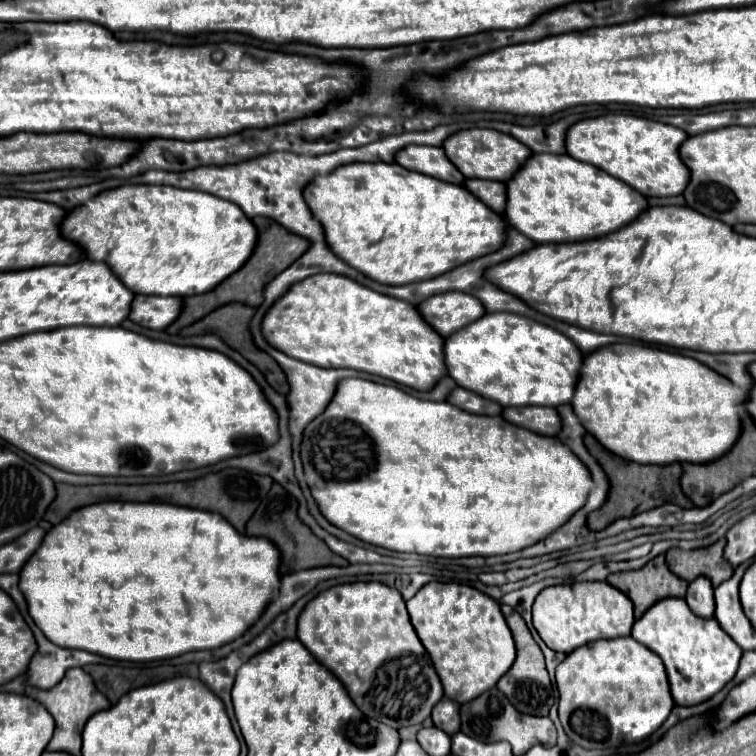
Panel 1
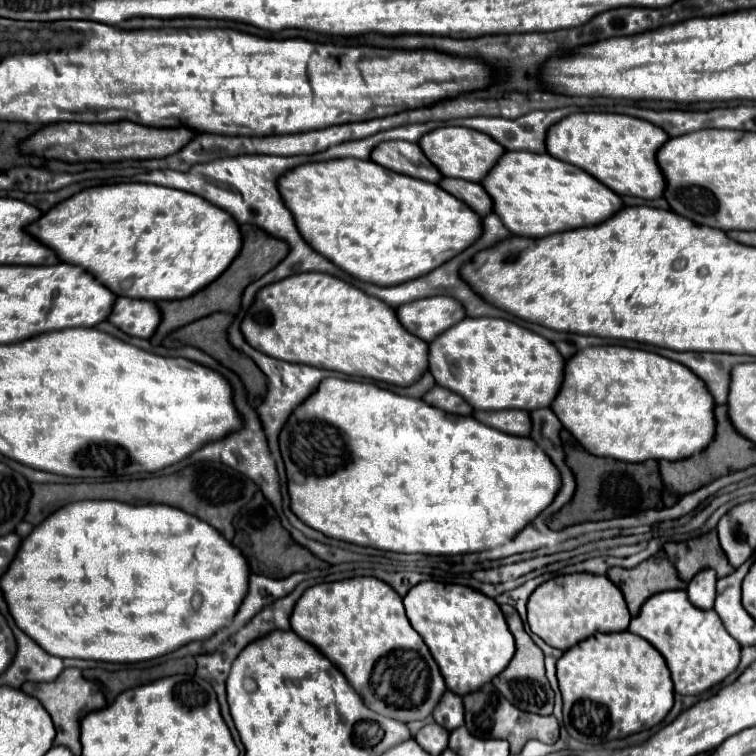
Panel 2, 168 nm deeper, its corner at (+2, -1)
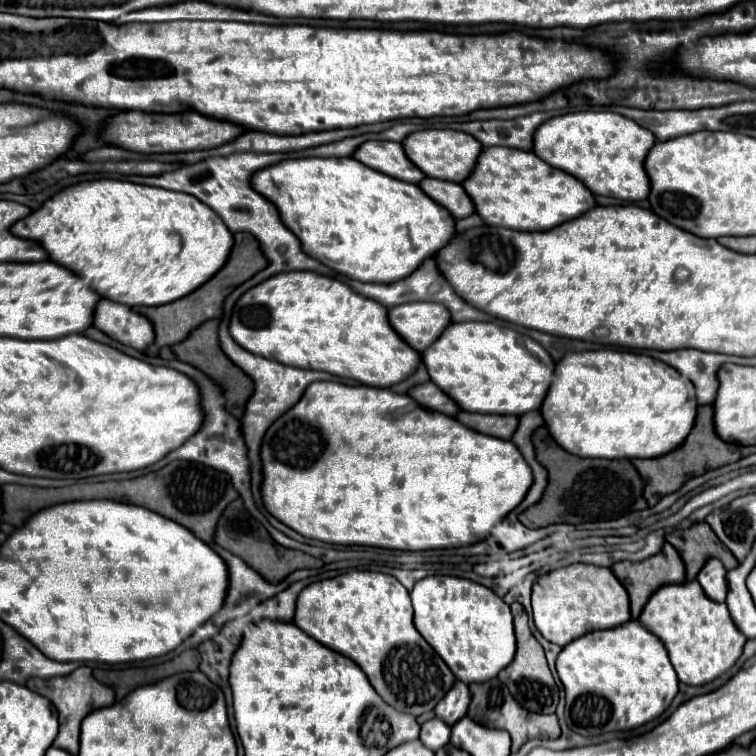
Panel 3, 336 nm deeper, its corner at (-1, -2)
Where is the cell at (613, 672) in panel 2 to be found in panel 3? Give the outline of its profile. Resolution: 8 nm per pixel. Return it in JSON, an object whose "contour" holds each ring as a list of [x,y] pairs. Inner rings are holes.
{"contour":[[[636,618],[624,622],[618,628],[588,632],[574,642],[566,644],[556,658],[556,672],[566,688],[566,722],[570,730],[578,734],[602,734],[616,730],[630,730],[658,718],[678,692],[678,676],[668,660],[668,652],[660,638],[654,638],[650,630]]]}

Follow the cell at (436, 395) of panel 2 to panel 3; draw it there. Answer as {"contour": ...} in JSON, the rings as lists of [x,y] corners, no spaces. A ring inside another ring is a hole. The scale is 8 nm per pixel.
{"contour":[[[424,382],[414,388],[410,388],[410,398],[414,398],[420,406],[426,406],[428,410],[438,410],[440,414],[458,414],[460,408],[434,384],[434,382]]]}

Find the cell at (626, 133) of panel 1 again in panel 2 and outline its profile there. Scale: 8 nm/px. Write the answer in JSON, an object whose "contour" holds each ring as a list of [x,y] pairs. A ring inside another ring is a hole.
{"contour":[[[575,113],[559,123],[555,123],[547,133],[547,153],[551,157],[559,157],[565,163],[573,163],[579,169],[585,169],[589,175],[605,183],[609,189],[613,189],[619,195],[635,195],[643,199],[657,199],[663,195],[663,171],[659,169],[659,163],[655,161],[655,153],[661,149],[661,145],[667,141],[667,133],[659,129],[657,125],[651,125],[643,119],[619,115],[619,113]]]}

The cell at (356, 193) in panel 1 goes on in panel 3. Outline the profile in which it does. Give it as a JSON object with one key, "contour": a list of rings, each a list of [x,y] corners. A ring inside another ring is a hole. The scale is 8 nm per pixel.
{"contour":[[[294,158],[294,160],[282,160],[278,166],[268,166],[266,170],[258,170],[258,174],[254,174],[254,190],[258,190],[258,194],[262,194],[264,198],[270,198],[270,202],[274,202],[274,206],[278,206],[278,212],[282,214],[282,222],[286,222],[286,228],[290,232],[294,232],[294,236],[302,242],[302,250],[306,250],[306,254],[314,256],[318,262],[326,264],[328,268],[332,268],[332,270],[336,270],[336,272],[340,272],[348,278],[356,278],[360,282],[396,282],[400,278],[406,278],[408,274],[412,274],[422,264],[422,260],[434,256],[454,236],[454,218],[448,214],[448,210],[444,210],[434,200],[430,200],[416,184],[394,180],[394,178],[382,174],[382,172],[376,172],[376,170],[364,166],[362,162],[358,162],[354,158]]]}

